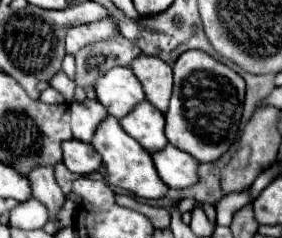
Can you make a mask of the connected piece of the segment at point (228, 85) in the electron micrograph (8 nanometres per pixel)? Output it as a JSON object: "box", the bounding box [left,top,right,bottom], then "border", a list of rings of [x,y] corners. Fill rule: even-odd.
{"box":[165,51,245,163],"border":[[[185,51],[173,65],[173,95],[165,113],[167,141],[199,163],[219,159],[235,141],[243,111],[245,81],[227,65],[201,51]]]}

